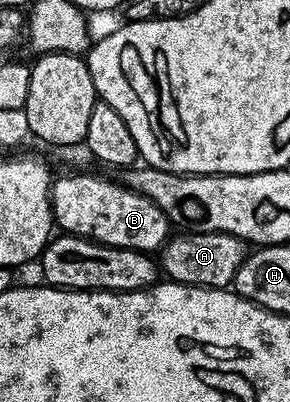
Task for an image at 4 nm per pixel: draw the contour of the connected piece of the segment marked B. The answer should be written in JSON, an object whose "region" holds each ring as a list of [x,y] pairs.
{"region":[[[89,172],[61,176],[58,180],[56,177],[49,186],[54,225],[62,233],[82,236],[85,240],[94,240],[96,244],[156,253],[171,235],[169,219],[159,210],[159,206],[155,206],[155,202],[151,202],[151,198],[113,180],[105,176],[92,176]]]}

